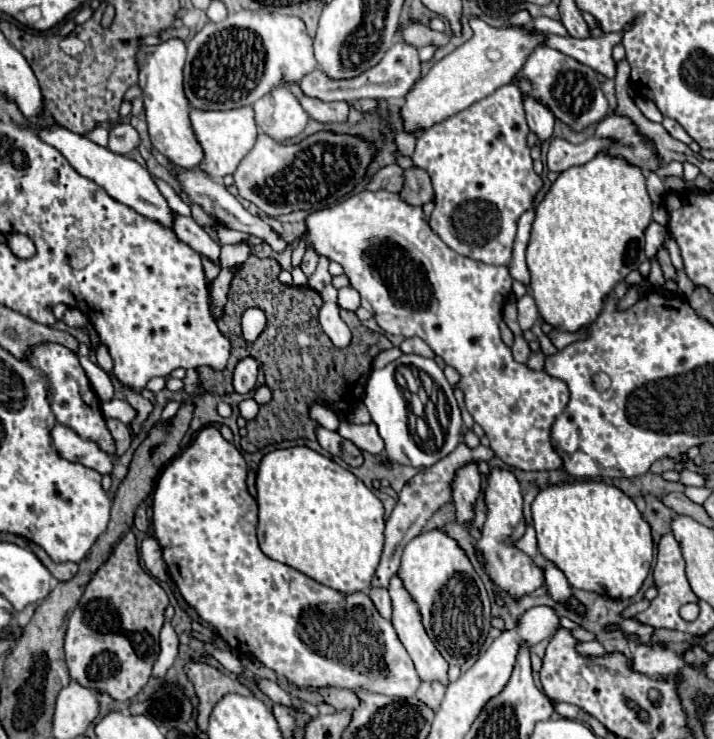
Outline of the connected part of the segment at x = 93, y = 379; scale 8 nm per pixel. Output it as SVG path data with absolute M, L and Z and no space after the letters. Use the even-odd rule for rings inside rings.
M79 346L79 360L81 360L81 366L93 386L93 390L97 392L97 396L101 398L101 402L107 402L113 398L113 386L111 386L111 380L109 376L95 364L91 364L89 360L89 354L87 354L87 346Z

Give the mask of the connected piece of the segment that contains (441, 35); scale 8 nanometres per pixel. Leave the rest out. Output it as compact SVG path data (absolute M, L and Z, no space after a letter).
M407 24L403 28L403 40L407 44L413 44L415 48L423 48L423 46L435 46L441 48L449 42L449 34L445 32L435 32L431 28L427 28L427 24Z

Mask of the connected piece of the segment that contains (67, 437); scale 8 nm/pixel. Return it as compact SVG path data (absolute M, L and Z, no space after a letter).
M57 424L53 428L51 436L53 436L53 444L55 444L57 452L63 458L75 460L75 462L89 466L101 474L109 474L113 470L113 458L105 450L101 450L101 446L97 442L81 438L69 426Z

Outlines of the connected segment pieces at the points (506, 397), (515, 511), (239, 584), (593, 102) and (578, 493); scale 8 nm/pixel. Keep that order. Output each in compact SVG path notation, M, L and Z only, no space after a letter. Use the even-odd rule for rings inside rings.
M364 190L359 194L353 194L349 198L344 198L331 206L331 208L325 208L325 210L319 210L319 212L313 212L307 216L307 236L309 236L309 244L315 246L315 250L321 254L321 256L327 256L329 260L335 260L343 266L345 270L345 276L349 278L349 284L359 292L361 296L361 306L365 310L369 310L375 318L375 322L389 334L395 334L395 336L405 336L405 338L411 338L411 336L419 336L423 342L429 344L429 348L441 356L445 360L445 364L453 366L457 372L459 372L459 382L455 384L455 388L459 388L465 396L465 408L467 412L473 416L473 420L485 430L487 438L489 438L489 446L491 450L495 452L495 456L499 456L507 466L513 466L513 468L519 468L519 470L561 470L563 468L563 460L561 456L553 450L551 446L551 426L555 422L555 418L565 410L567 402L569 402L569 390L567 390L567 384L559 378L553 378L549 376L547 372L537 372L537 370L531 370L527 364L519 364L515 362L515 358L511 356L511 348L505 346L505 342L501 340L499 336L499 322L501 322L501 312L503 312L503 304L505 300L509 298L511 294L511 287L513 279L507 266L491 266L491 264L485 264L485 262L479 262L479 260L473 260L473 258L467 258L467 256L461 256L457 254L455 250L451 250L427 224L425 220L425 214L423 214L423 208L421 206L411 206L407 202L403 202L399 198L399 194L393 194L393 192L387 192L387 190L377 190L377 192L369 192ZM381 316L391 316L391 318L399 318L401 322L399 324L405 324L405 326L385 326L385 320L381 322Z
M501 468L491 470L485 488L485 502L489 508L487 522L483 526L481 540L475 542L475 550L481 554L489 578L511 598L519 600L525 594L531 594L533 590L541 588L545 578L543 578L543 570L535 564L535 560L515 546L515 542L525 534L525 518L523 518L521 486L509 470L501 470Z
M205 426L199 436L195 438L195 442L185 448L179 456L175 456L167 466L165 470L161 472L157 484L155 484L155 490L153 490L153 522L155 522L155 536L157 536L157 542L161 546L161 552L163 552L163 560L167 564L167 570L169 570L169 576L175 580L181 596L187 600L187 604L191 608L195 608L195 612L207 622L211 624L219 636L231 646L233 652L239 652L243 656L253 656L257 658L261 664L265 664L269 670L285 676L289 682L301 686L301 688L361 688L361 690L367 690L367 692L379 692L379 694L385 694L385 696L403 696L403 698L409 698L417 692L421 680L415 672L415 666L413 666L413 660L409 658L405 646L401 644L401 640L397 638L397 632L393 628L393 624L389 620L385 620L377 608L373 606L371 598L365 594L365 592L353 592L353 594L345 594L345 592L337 592L329 586L323 586L319 582L315 582L313 578L297 572L295 568L287 566L287 564L281 564L277 560L271 560L269 556L265 556L257 544L257 536L255 536L255 530L257 530L257 502L255 498L247 492L247 484L245 484L245 476L247 476L247 462L245 458L241 456L241 452L231 444L227 442L219 428L215 426ZM369 622L373 624L375 628L375 636L377 636L377 630L379 630L379 636L377 640L381 642L381 648L383 648L383 656L377 658L377 650L373 650L373 646L369 646L369 638L373 632L369 632Z
M547 46L535 48L535 52L527 58L527 64L521 68L517 76L523 94L531 94L537 100L543 100L543 104L547 104L553 110L555 118L563 120L577 132L583 132L597 120L605 118L609 110L609 104L601 92L597 72L593 68L587 68L585 64L579 64L575 58L565 56L559 50Z
M569 482L541 488L531 504L539 552L553 562L573 588L583 588L611 598L631 598L641 588L653 562L651 528L639 514L635 502L619 488L605 482Z

